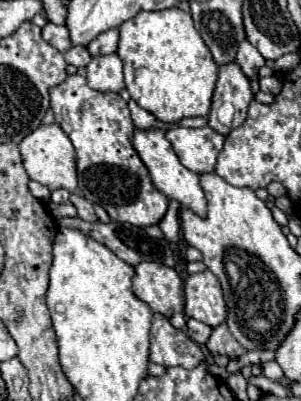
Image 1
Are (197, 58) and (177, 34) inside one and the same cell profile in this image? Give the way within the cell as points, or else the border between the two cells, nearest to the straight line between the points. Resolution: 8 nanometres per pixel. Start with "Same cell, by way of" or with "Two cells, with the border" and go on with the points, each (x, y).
Same cell, by way of (189, 49)

